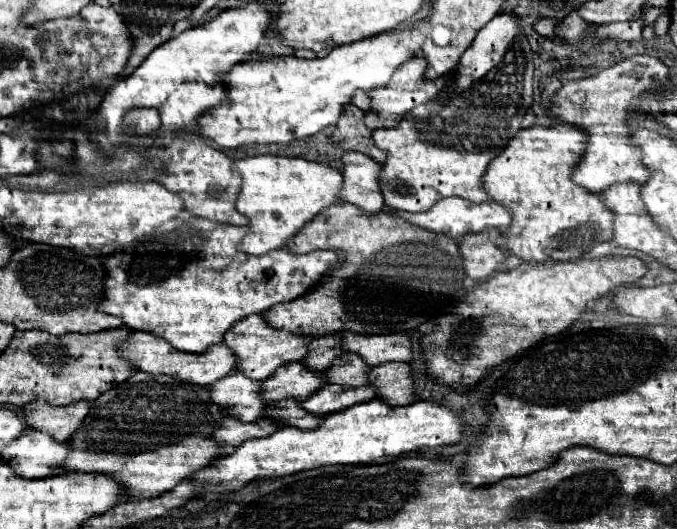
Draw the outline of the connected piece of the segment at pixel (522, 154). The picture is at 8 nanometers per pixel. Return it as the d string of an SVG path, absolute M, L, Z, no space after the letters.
M533 125L529 129L521 129L507 147L489 163L485 175L483 175L483 189L491 197L491 201L501 203L511 215L511 225L501 231L497 239L497 247L507 251L509 255L521 257L523 261L537 261L545 263L549 259L553 261L573 261L581 259L581 255L591 249L597 243L609 241L609 235L613 235L613 215L605 211L597 199L597 193L581 191L573 181L569 181L569 175L573 167L577 165L577 159L581 157L581 151L585 149L587 135L583 131L577 131L569 125Z

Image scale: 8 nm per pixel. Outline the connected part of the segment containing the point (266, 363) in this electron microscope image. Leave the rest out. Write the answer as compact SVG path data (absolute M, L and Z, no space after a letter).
M249 315L243 317L241 321L235 323L235 327L231 327L225 335L223 341L233 355L237 357L237 371L247 375L249 379L267 379L269 375L273 375L273 371L277 371L281 365L285 363L293 363L293 361L301 361L307 353L307 337L295 335L295 333L287 333L281 329L273 329L265 323L265 319L261 315Z

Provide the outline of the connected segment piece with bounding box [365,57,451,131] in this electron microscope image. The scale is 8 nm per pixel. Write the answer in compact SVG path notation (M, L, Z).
M411 57L409 61L405 61L401 67L397 67L397 71L393 73L391 81L387 87L379 87L369 91L369 109L365 111L365 127L375 131L375 129L391 129L393 125L397 125L401 121L401 117L411 111L413 107L427 103L429 99L433 99L433 95L439 95L441 87L445 87L445 83L451 81L449 75L439 77L439 79L425 79L425 59L423 57Z

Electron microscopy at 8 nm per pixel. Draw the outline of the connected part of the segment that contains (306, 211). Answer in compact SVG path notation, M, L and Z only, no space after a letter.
M241 157L233 163L233 169L243 179L235 209L249 219L249 231L237 245L237 251L249 255L265 255L273 249L281 249L285 241L309 223L323 207L337 203L337 191L341 189L339 169L305 161L301 157Z

